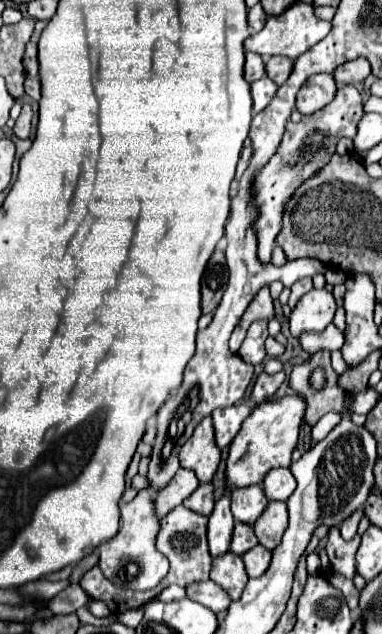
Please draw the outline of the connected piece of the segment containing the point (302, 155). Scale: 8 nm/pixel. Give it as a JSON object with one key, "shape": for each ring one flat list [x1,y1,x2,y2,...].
{"shape":[[344,85,338,89,332,103,328,103,324,109,302,117,300,123,288,121,286,133,282,137,282,143,278,145,276,153,264,165,252,179,252,195,256,199,258,217,254,219,252,227,256,231,258,239,258,259,260,263,270,263,274,239,282,229,282,215,286,211,286,203,296,193,296,189,310,177,314,177,324,165,328,165,330,157,336,153,336,145,342,137,354,139,356,137,356,125,360,121,362,113,362,97,352,85]]}

